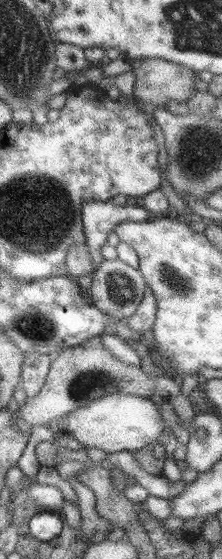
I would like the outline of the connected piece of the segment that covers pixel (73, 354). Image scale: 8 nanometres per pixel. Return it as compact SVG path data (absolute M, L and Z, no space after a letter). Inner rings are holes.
M90 337L79 345L63 348L54 354L50 360L44 384L33 400L26 400L25 405L18 409L18 421L26 426L43 426L51 420L63 418L71 411L79 409L105 394L121 393L143 398L149 395L181 394L179 383L165 375L147 375L139 366L131 365L117 359L106 347L103 347L100 337Z

